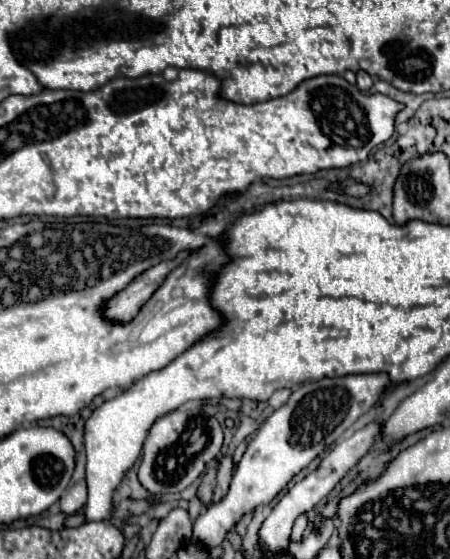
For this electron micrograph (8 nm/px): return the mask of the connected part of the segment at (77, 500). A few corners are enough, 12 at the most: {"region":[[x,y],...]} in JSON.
{"region":[[85,479],[69,487],[59,501],[59,511],[73,515],[85,507]]}

